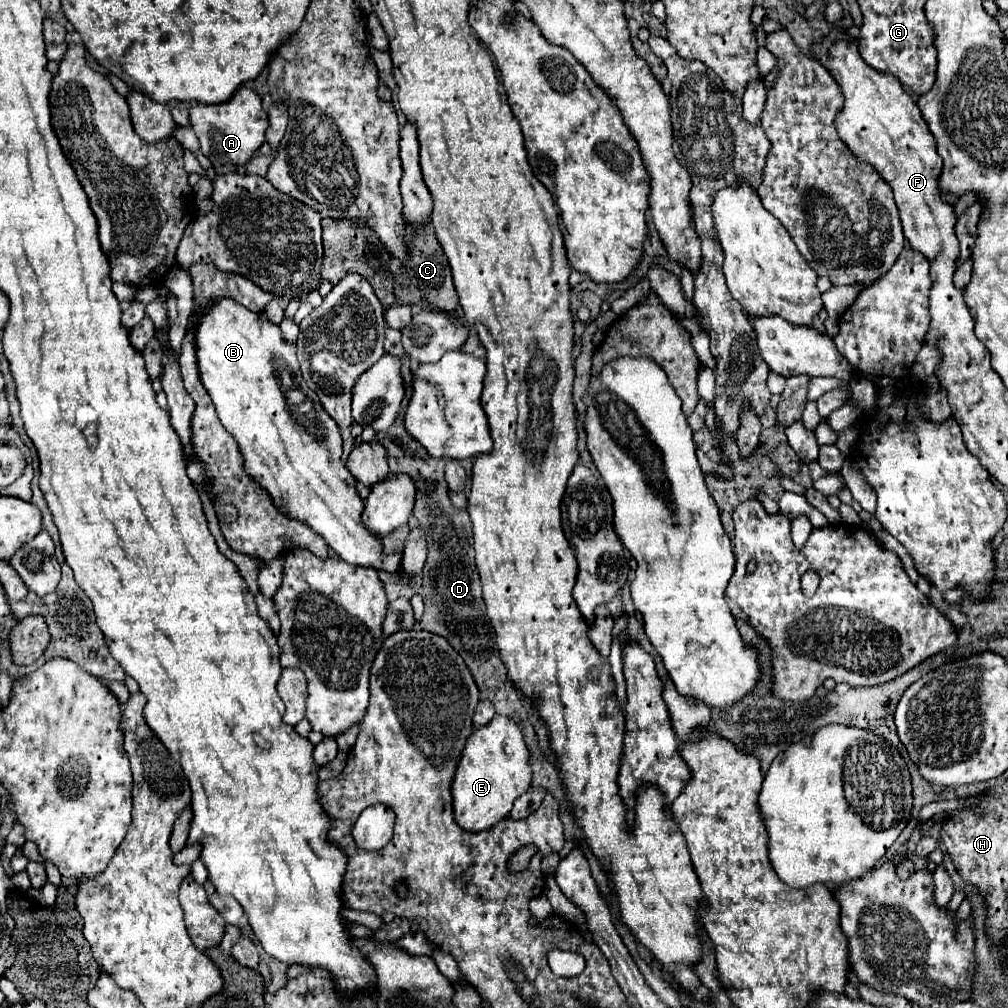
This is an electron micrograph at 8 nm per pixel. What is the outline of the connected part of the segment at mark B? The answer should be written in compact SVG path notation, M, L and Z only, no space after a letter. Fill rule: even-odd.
M220 299L210 305L200 317L196 325L196 347L200 377L210 399L216 405L218 419L238 443L238 449L244 457L244 471L252 479L256 479L256 483L272 497L274 507L278 507L278 511L282 511L282 515L286 515L288 519L302 521L312 531L316 531L328 543L328 547L338 553L340 559L392 575L400 573L402 553L386 555L380 537L368 531L360 521L364 501L356 493L356 479L342 463L340 429L334 419L326 411L322 411L318 397L312 395L308 385L304 383L296 359L296 345L288 343L282 337L280 327L270 323L264 313L252 313L232 299ZM292 389L304 395L300 405L310 405L310 411L302 411L302 407L294 405L292 397L288 397L288 391Z

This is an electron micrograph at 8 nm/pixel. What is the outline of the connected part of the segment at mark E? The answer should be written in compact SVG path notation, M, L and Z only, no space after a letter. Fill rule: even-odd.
M496 715L490 725L476 729L474 735L470 735L466 741L452 783L456 823L466 831L480 833L494 827L502 817L506 819L514 799L530 787L532 767L528 759L530 755L522 731L512 719Z

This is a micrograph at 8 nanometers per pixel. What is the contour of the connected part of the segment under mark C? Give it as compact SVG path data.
M322 219L322 239L324 239L324 261L320 277L336 285L346 273L358 273L362 277L372 277L370 285L384 307L390 305L420 305L426 309L428 305L438 311L454 313L458 309L458 293L452 283L452 271L448 259L436 241L432 227L424 227L420 231L406 231L404 241L408 249L408 259L402 263L394 259L382 241L366 227L366 223L348 221L348 219Z

